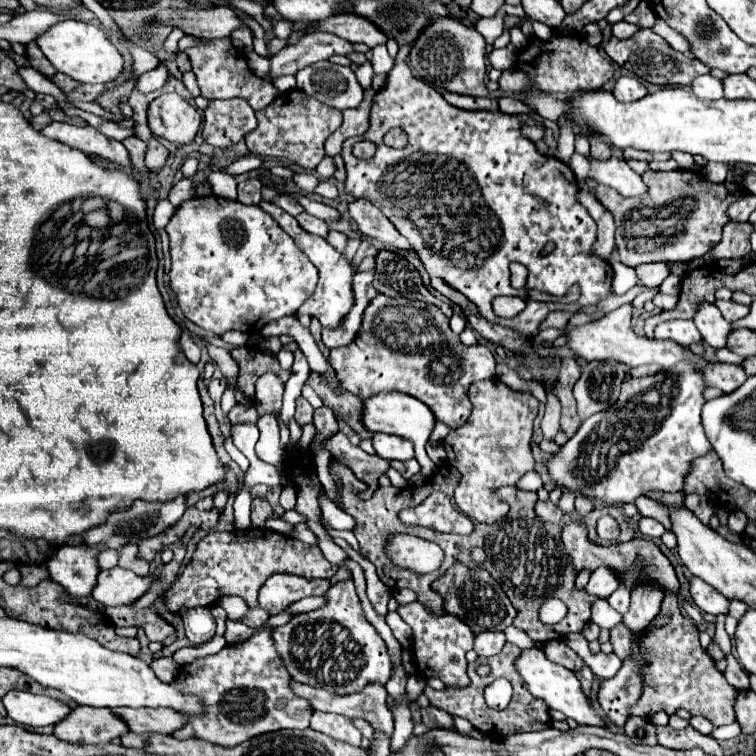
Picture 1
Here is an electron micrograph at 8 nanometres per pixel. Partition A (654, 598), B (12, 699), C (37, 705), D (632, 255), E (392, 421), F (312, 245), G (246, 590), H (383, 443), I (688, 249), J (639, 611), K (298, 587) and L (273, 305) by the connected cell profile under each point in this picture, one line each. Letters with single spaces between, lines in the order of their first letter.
A J
B C
D I
E
F
G
H
K
L

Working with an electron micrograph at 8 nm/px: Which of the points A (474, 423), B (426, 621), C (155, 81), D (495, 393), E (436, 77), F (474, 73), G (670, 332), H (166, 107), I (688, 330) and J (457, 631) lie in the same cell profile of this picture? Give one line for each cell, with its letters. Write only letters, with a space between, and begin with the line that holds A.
A D
B J
C
E F
G I
H

